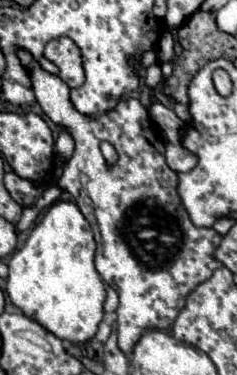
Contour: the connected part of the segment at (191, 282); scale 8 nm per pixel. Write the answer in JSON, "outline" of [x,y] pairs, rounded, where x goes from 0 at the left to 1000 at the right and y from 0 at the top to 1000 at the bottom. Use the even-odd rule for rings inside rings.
{"outline":[[[72,128],[72,155],[122,181],[139,245],[173,293],[316,373],[316,405],[266,437],[249,496],[295,515],[384,600],[409,651],[405,720],[502,784],[502,928],[527,944],[553,944],[595,880],[705,875],[730,864],[772,827],[797,779],[932,709],[932,699],[890,683],[924,656],[932,629],[899,608],[831,608],[797,587],[747,523],[747,459],[696,432],[679,352],[637,331],[629,299],[578,261],[527,261],[485,293],[384,315],[308,288],[291,261],[300,235],[249,203],[190,192],[97,128]],[[426,373],[485,384],[485,437],[451,437],[426,416]]]}

